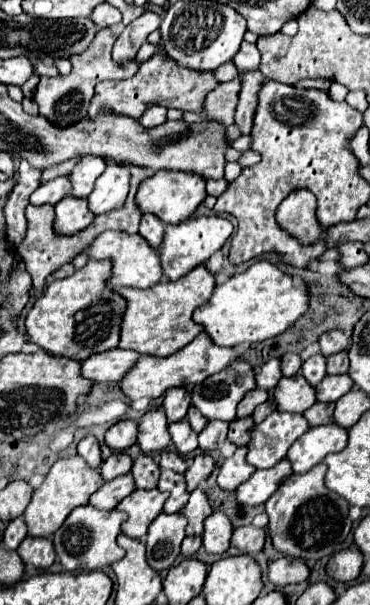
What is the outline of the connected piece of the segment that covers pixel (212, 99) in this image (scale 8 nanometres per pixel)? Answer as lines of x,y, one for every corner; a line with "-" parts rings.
236,77
236,79
228,81
228,83
220,83
206,97
206,113
204,115
186,113
184,114
184,120
204,121
204,119
216,119
218,117
226,127
234,125
234,111
236,111
236,105
238,105
240,87
242,87
240,77

